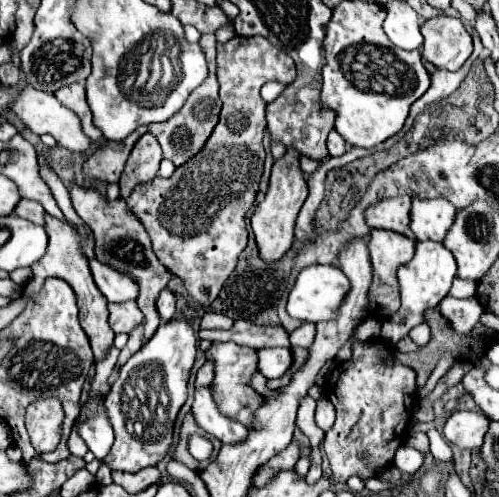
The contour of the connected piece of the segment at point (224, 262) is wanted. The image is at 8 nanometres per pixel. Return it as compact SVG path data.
M234 35L228 43L218 45L216 63L222 111L206 145L184 165L176 167L170 177L138 183L126 199L136 217L144 221L154 253L164 267L184 281L188 293L200 305L210 305L218 297L248 243L244 217L254 205L266 157L262 147L266 103L260 97L260 87L268 81L290 85L296 79L292 57L264 37Z

